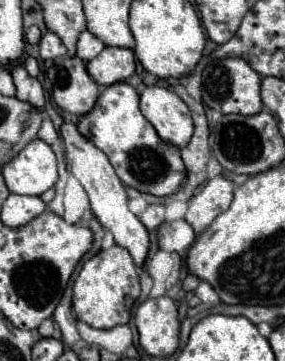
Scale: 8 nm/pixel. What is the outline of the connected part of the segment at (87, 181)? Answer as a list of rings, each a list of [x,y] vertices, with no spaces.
[[[64,122],[60,126],[60,136],[64,140],[66,158],[70,162],[70,172],[72,172],[72,176],[78,178],[78,182],[86,190],[94,216],[98,218],[98,222],[108,232],[114,234],[116,244],[122,246],[122,248],[126,248],[130,252],[130,256],[134,258],[134,262],[138,266],[142,266],[144,258],[148,254],[150,236],[148,236],[148,230],[144,228],[144,224],[132,212],[128,212],[128,198],[126,198],[124,184],[118,180],[118,176],[116,176],[112,164],[108,162],[106,154],[100,152],[100,150],[96,150],[96,146],[92,146],[92,142],[78,132],[78,126],[74,122]]]

